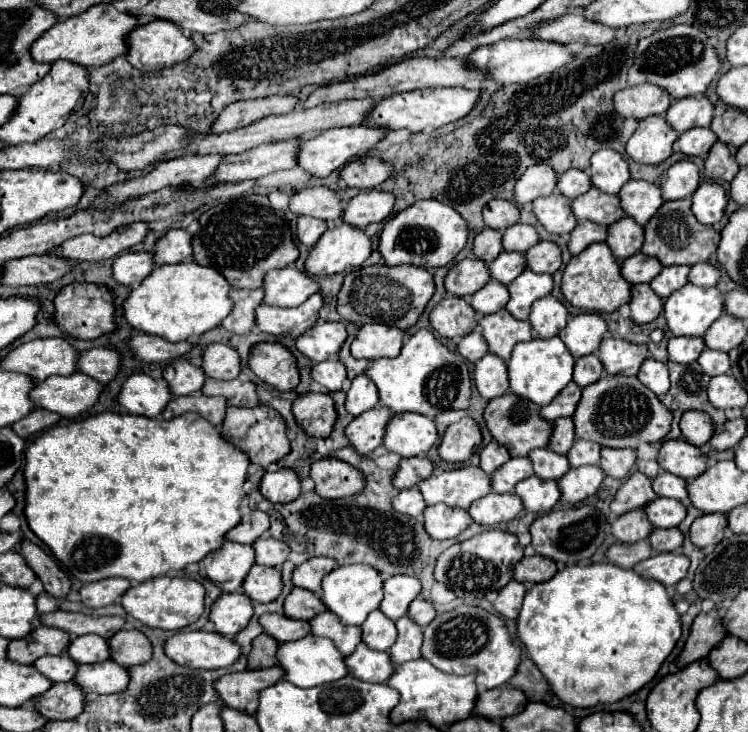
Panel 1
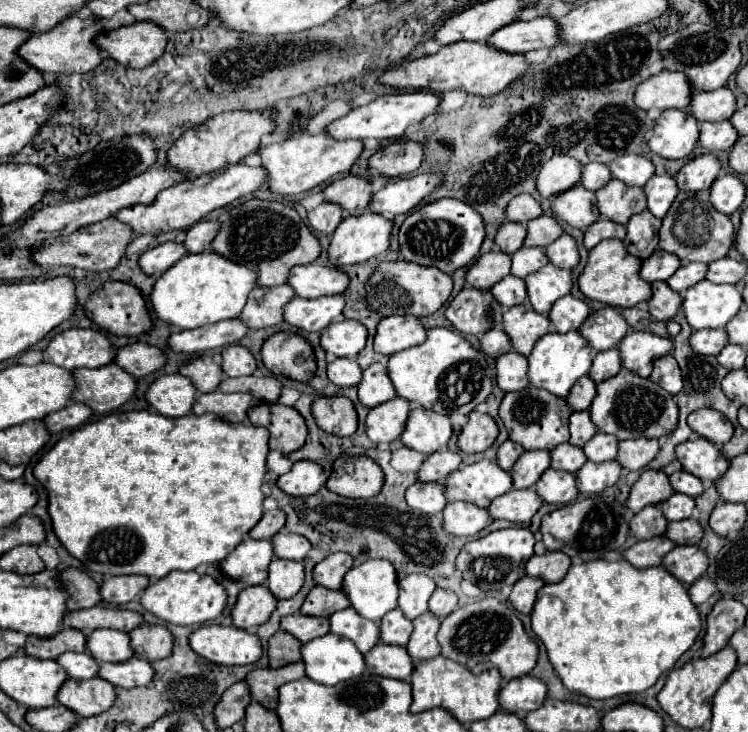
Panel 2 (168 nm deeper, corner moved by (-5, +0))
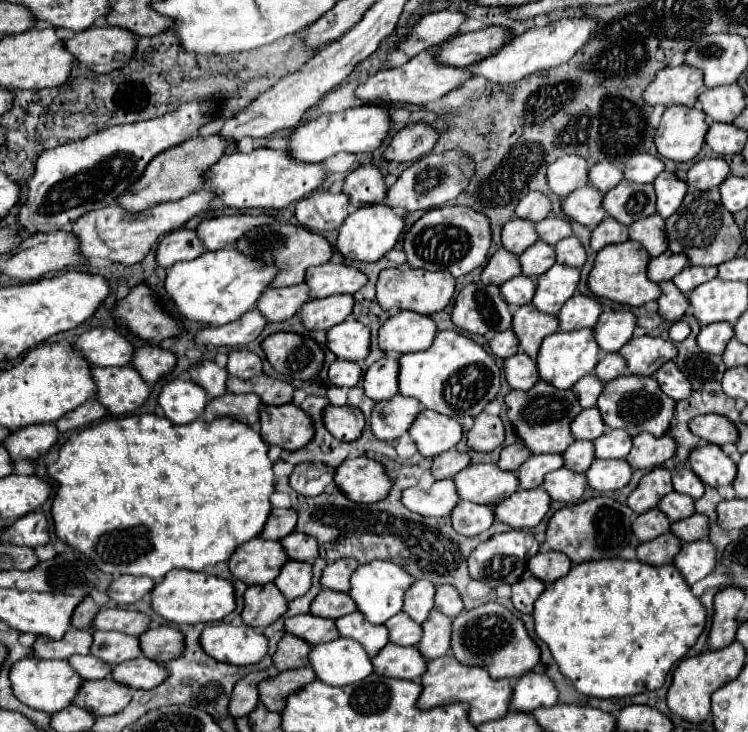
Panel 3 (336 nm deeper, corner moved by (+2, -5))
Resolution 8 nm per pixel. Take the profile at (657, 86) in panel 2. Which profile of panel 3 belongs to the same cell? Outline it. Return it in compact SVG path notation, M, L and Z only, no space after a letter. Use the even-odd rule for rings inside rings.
M689 65L665 67L645 87L645 105L685 105L695 107L697 91L703 87L703 73Z

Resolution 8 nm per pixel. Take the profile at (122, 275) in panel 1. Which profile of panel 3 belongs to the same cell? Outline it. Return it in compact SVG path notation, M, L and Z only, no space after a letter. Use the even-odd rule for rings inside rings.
M179 229L179 231L173 231L167 237L163 237L163 241L157 247L155 261L159 267L169 269L171 265L175 265L179 261L195 259L201 253L203 253L203 247L201 247L195 231Z

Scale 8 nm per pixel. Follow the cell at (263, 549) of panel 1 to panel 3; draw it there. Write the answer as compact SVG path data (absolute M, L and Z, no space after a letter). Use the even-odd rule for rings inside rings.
M289 533L289 537L283 537L281 539L281 545L287 553L289 559L295 559L295 561L309 561L313 563L319 555L317 551L317 541L311 537L311 535L305 535L305 533Z

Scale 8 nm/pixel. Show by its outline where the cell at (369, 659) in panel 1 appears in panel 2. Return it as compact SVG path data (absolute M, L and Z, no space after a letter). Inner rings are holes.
M376 644L372 652L366 654L368 670L378 676L388 676L396 680L410 680L414 670L414 660L404 646Z

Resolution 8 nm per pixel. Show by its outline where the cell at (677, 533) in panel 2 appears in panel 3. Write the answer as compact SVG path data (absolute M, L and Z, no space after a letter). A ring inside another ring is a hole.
M691 515L687 519L681 519L677 523L671 523L671 533L675 537L679 537L683 543L691 543L691 541L701 541L707 539L709 535L709 523L705 515Z

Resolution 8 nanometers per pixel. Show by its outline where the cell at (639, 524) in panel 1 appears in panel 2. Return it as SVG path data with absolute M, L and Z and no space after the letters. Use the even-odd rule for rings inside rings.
M646 506L630 520L630 530L638 540L654 538L664 534L668 528L668 520L664 518L660 506Z

